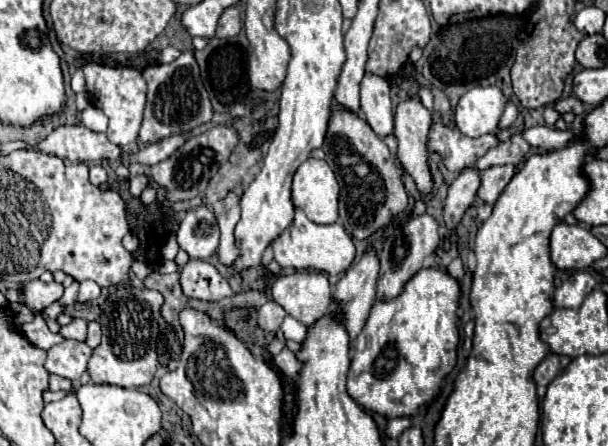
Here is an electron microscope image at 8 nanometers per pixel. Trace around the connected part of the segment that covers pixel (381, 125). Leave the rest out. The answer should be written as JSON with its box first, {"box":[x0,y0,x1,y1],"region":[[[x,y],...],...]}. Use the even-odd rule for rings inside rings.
{"box":[360,73,394,137],"region":[[[372,73],[364,75],[360,83],[360,109],[378,137],[386,137],[394,131],[390,85],[386,77],[378,77]]]}

